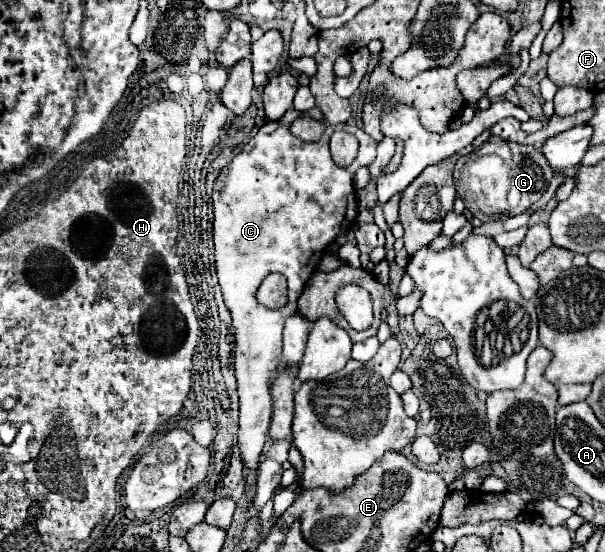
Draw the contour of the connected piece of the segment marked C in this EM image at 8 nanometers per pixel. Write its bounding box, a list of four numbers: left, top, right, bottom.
[212,108,376,504]

